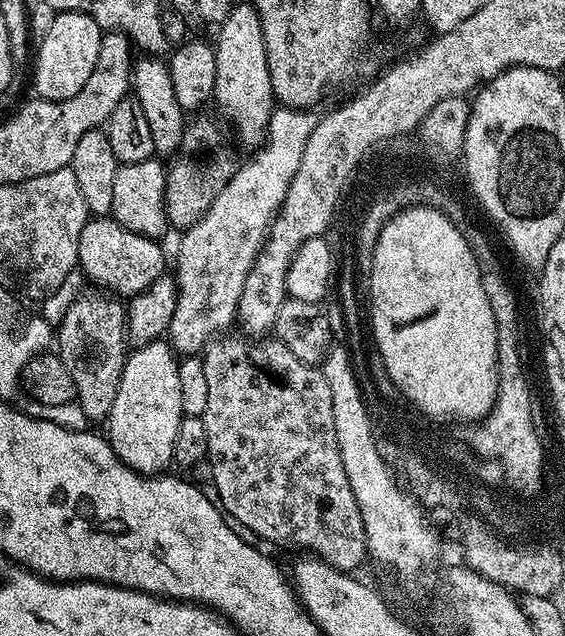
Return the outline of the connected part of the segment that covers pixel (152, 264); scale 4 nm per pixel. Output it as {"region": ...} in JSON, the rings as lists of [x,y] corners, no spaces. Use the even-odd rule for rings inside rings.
{"region":[[[92,216],[81,227],[78,268],[92,286],[123,299],[136,297],[150,287],[158,277],[164,276],[169,257],[163,254],[160,242],[154,237],[142,237],[117,223],[115,218]]]}

